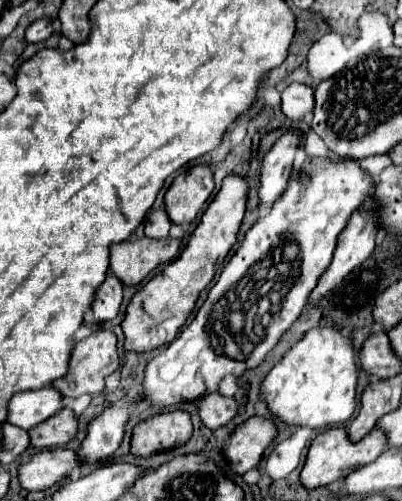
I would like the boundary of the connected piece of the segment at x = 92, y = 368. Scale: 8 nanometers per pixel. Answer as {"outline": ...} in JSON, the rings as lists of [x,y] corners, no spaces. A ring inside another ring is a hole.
{"outline":[[[98,329],[90,337],[82,339],[76,343],[72,359],[70,359],[70,373],[62,379],[54,381],[54,387],[62,393],[62,397],[80,397],[84,393],[88,395],[98,395],[104,391],[104,379],[114,373],[120,367],[120,357],[118,357],[118,339],[112,331]]]}

